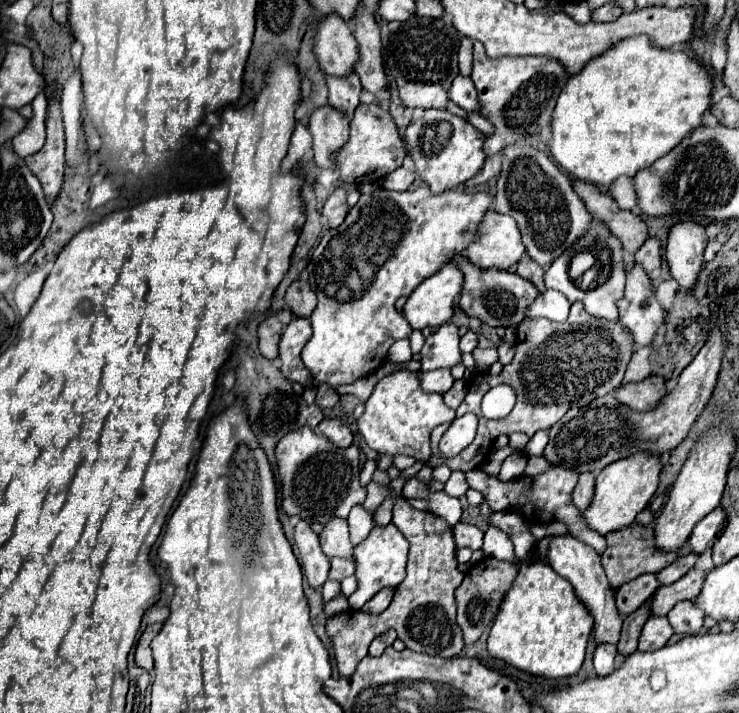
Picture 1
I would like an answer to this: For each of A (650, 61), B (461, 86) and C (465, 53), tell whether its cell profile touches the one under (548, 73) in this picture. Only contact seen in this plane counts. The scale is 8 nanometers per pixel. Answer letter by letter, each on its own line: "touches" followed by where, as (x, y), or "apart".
A: touches (557, 100)
B: touches (476, 93)
C: touches (472, 58)

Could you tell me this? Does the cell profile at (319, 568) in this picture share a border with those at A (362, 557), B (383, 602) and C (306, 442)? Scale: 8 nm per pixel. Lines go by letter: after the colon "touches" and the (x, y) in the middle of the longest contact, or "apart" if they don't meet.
A: apart
B: apart
C: touches (304, 520)

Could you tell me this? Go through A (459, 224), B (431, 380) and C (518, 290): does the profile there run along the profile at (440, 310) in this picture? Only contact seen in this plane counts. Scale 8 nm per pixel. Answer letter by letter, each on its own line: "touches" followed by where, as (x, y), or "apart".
A: touches (427, 277)
B: apart
C: touches (462, 281)

